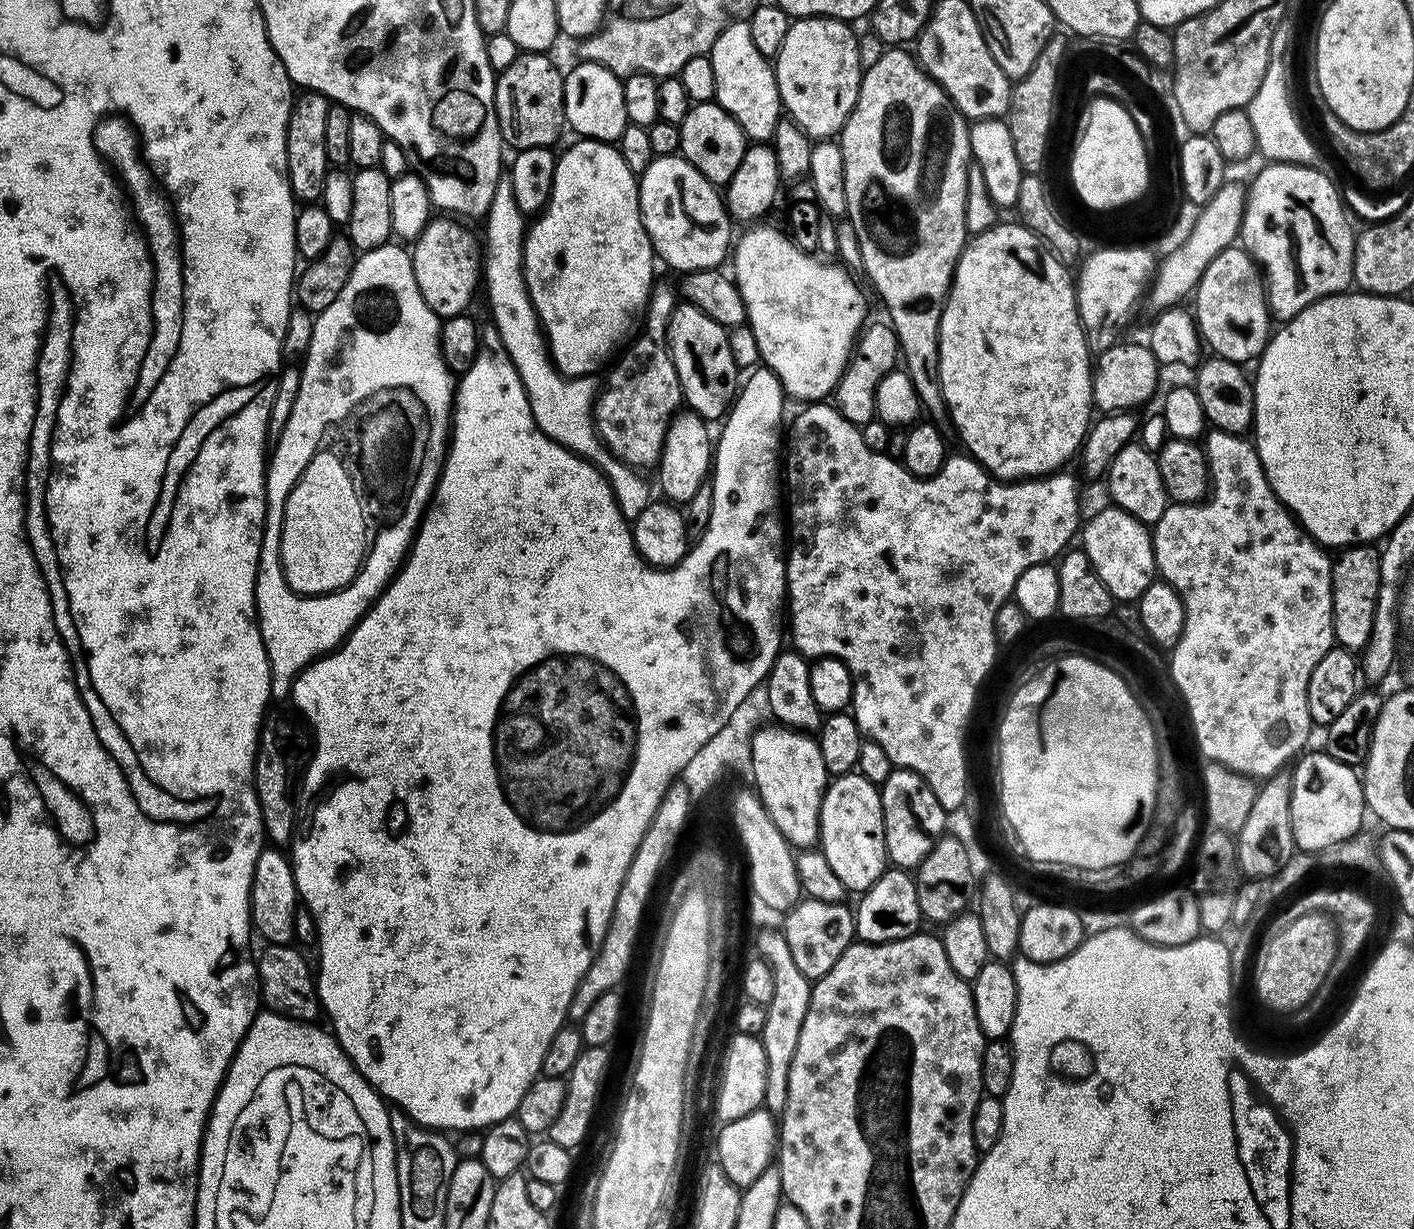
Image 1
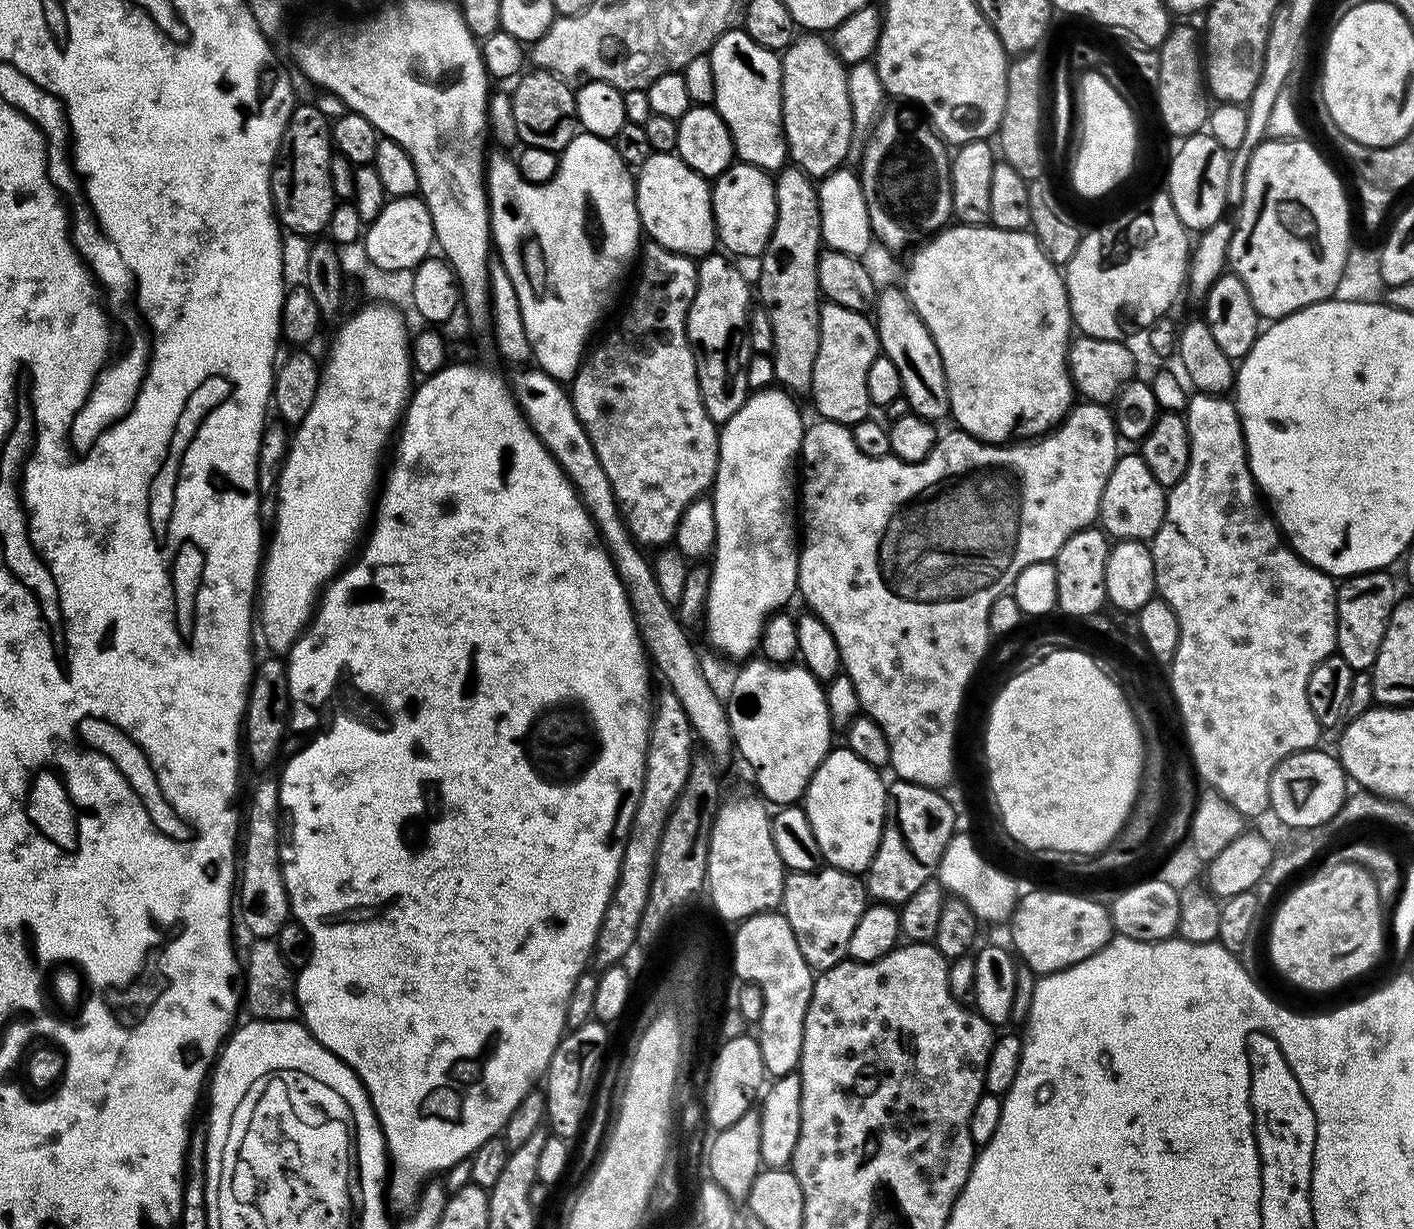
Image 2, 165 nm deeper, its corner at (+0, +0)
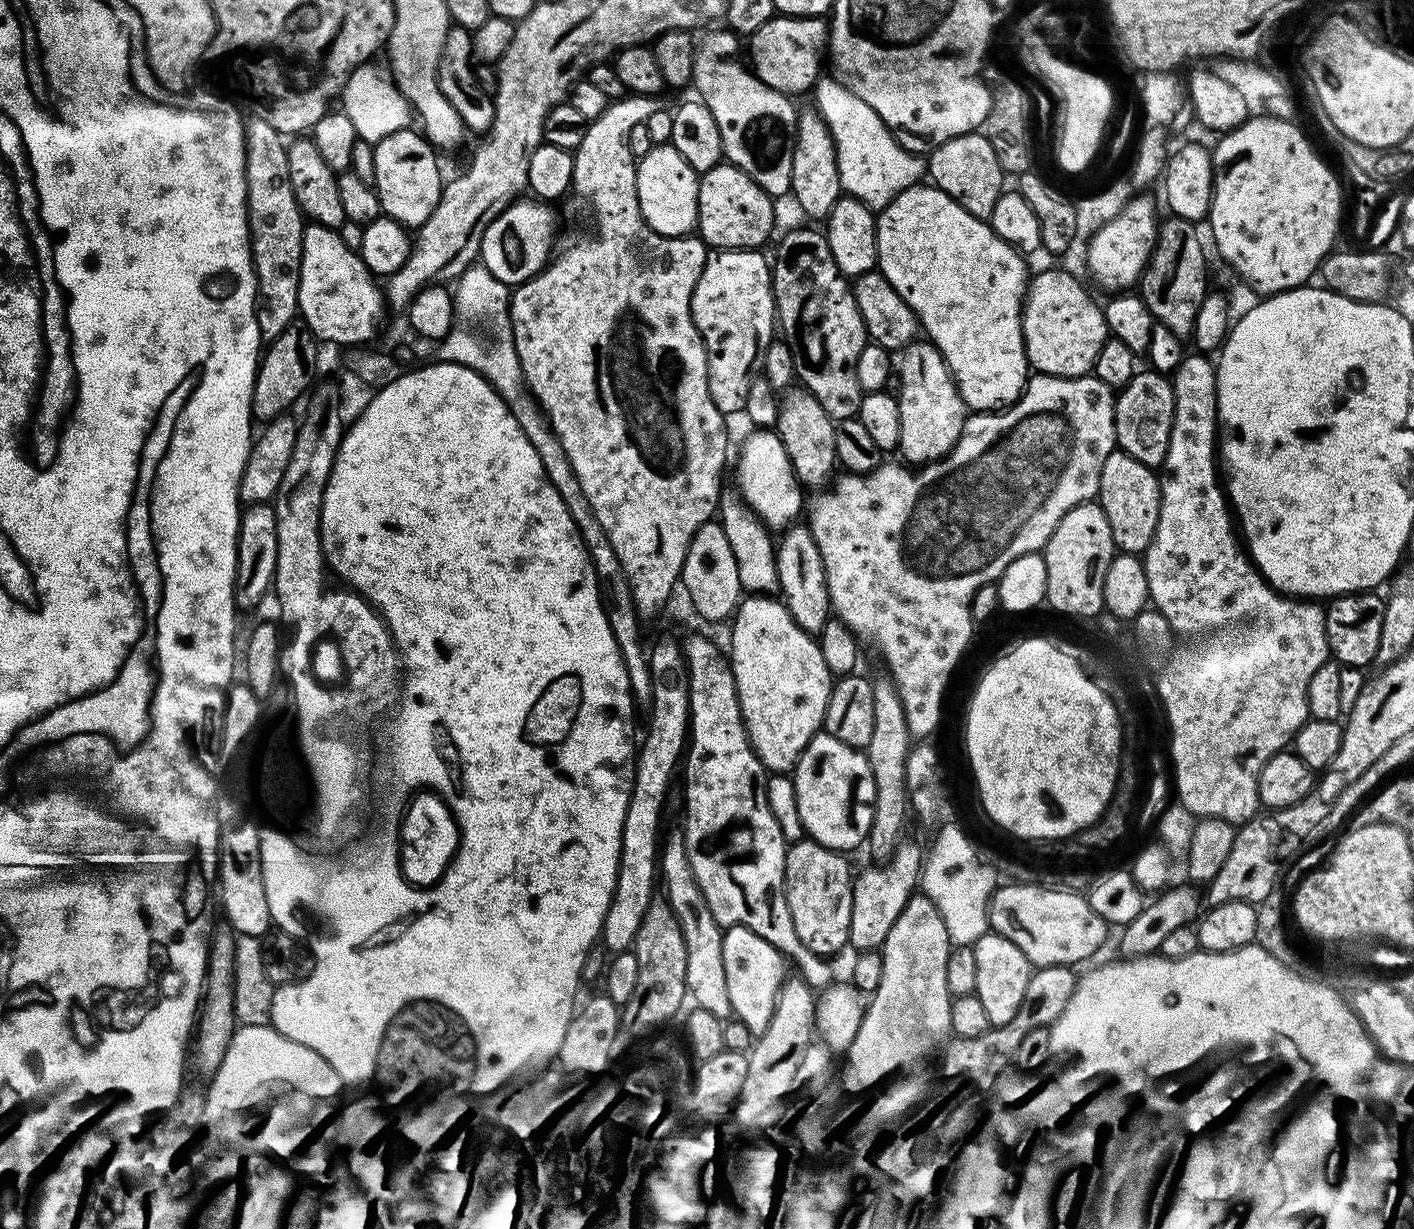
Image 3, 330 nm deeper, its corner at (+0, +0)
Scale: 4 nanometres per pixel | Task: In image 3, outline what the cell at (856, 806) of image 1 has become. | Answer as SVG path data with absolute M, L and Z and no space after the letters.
M821 731L806 746L800 755L800 761L794 769L796 793L798 794L798 810L802 814L805 833L817 840L822 846L834 848L844 854L847 848L856 848L865 843L872 826L873 804L875 802L875 780L871 772L871 764L863 751L846 746L846 742L838 742L829 732Z

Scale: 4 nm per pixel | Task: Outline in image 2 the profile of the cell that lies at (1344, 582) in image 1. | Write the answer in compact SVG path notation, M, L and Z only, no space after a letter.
M1388 570L1359 572L1343 577L1336 585L1336 652L1352 667L1353 672L1369 671L1378 658L1378 650L1382 646L1382 638L1390 622L1390 614L1398 603L1396 584L1390 573Z

